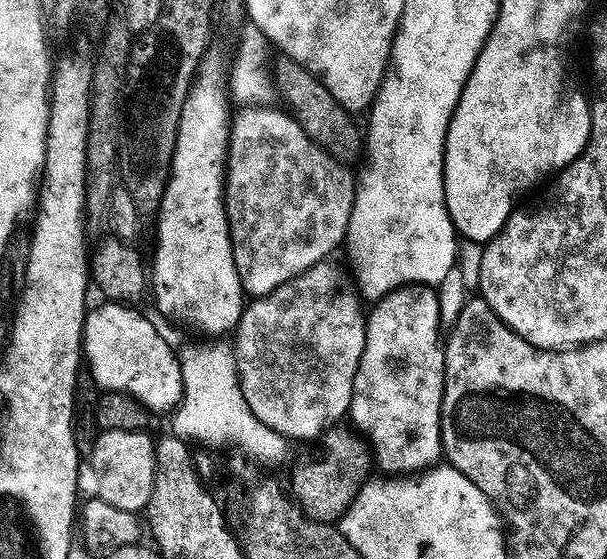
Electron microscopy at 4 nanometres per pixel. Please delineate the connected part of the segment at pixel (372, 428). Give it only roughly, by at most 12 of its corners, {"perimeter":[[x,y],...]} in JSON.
{"perimeter":[[446,355],[361,364],[349,417],[387,475],[442,457]]}

